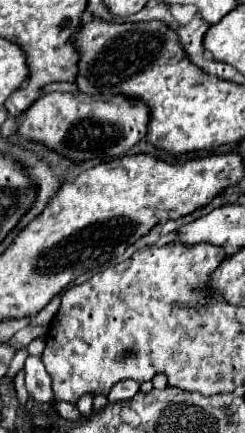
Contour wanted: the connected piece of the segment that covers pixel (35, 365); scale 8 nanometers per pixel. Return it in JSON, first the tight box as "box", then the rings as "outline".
{"box":[25,356,53,402],"outline":[[[29,356],[25,362],[25,382],[27,390],[33,400],[37,402],[51,402],[53,390],[51,390],[51,378],[45,370],[45,364],[41,362],[41,356]]]}

